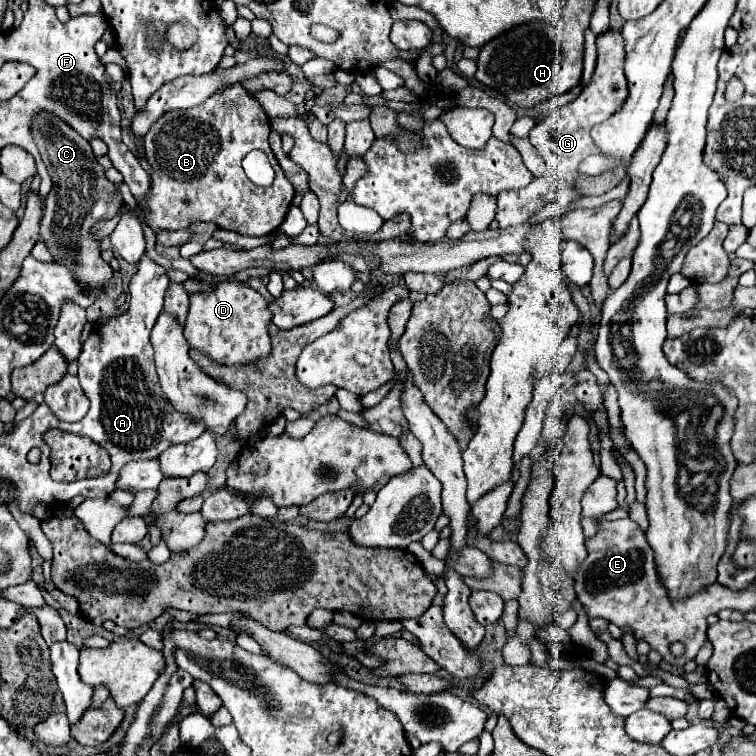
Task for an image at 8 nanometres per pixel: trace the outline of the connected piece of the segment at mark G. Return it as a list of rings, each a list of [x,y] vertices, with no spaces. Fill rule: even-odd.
[[[606,31],[598,35],[596,47],[598,47],[598,61],[596,61],[596,71],[592,75],[590,85],[582,89],[578,99],[562,105],[544,123],[542,121],[536,123],[536,127],[530,131],[530,143],[542,155],[546,163],[546,173],[540,177],[534,177],[532,183],[526,185],[524,189],[512,189],[512,191],[498,193],[496,221],[500,223],[502,229],[528,223],[550,201],[556,201],[562,209],[572,209],[574,203],[582,197],[580,191],[576,189],[576,181],[584,177],[578,171],[578,167],[588,155],[594,155],[600,151],[590,131],[594,125],[610,119],[610,115],[620,111],[628,99],[628,79],[624,75],[626,51],[624,51],[624,39],[620,31]]]

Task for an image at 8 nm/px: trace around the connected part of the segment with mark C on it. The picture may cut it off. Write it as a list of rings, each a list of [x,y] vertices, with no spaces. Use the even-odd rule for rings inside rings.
[[[40,111],[38,115],[34,115],[30,131],[32,139],[38,145],[42,161],[54,181],[54,187],[44,201],[46,209],[40,221],[40,237],[48,245],[54,263],[70,267],[80,287],[86,287],[86,291],[94,297],[102,297],[106,293],[108,283],[112,281],[114,271],[102,259],[100,239],[94,237],[92,227],[96,223],[112,219],[118,211],[118,203],[122,203],[122,197],[116,185],[106,179],[104,169],[96,163],[90,143],[82,139],[56,113]]]

